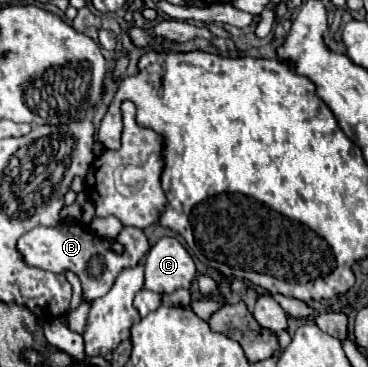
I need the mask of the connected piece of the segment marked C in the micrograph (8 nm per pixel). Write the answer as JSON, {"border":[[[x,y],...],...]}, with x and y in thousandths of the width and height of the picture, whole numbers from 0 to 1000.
{"border":[[[440,646],[397,695],[397,771],[391,782],[424,798],[467,798],[478,787],[511,787],[533,722],[516,689],[473,646]]]}

